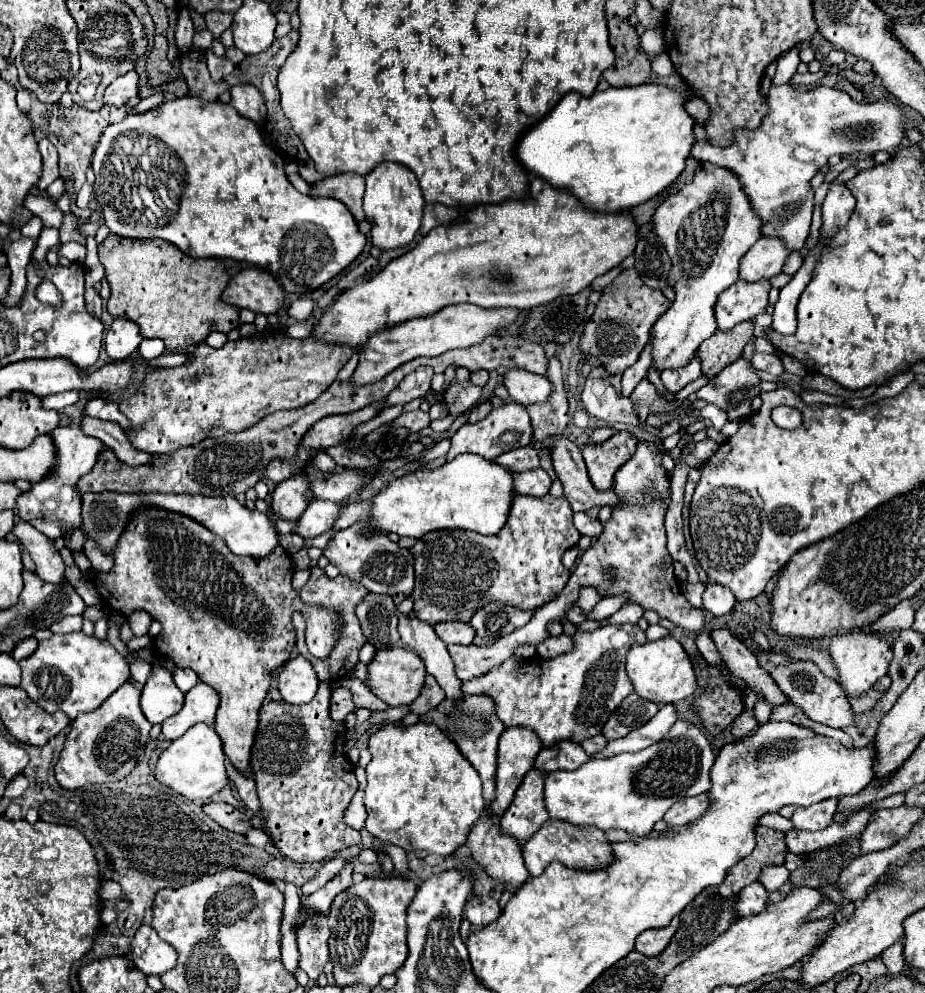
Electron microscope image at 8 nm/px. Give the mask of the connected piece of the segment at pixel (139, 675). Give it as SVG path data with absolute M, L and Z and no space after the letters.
M130 660L130 672L132 672L132 678L136 680L136 682L140 682L140 684L144 684L146 682L146 678L150 676L150 672L152 672L152 666L150 666L150 662L146 662L146 660Z

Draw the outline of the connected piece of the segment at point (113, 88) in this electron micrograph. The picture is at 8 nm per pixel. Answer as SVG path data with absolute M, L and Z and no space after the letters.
M130 70L128 74L116 78L104 92L104 104L106 106L124 106L128 98L138 96L138 74Z

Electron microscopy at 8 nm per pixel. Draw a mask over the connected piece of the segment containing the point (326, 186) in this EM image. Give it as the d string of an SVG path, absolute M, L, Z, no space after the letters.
M338 174L328 176L312 184L312 198L336 198L352 212L352 216L362 222L364 210L362 210L362 196L364 196L364 178L358 174Z

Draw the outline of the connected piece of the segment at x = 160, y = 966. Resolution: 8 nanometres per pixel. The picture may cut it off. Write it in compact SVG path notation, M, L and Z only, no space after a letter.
M140 926L132 940L132 962L144 974L162 976L172 966L176 966L176 950L160 940L154 928Z

